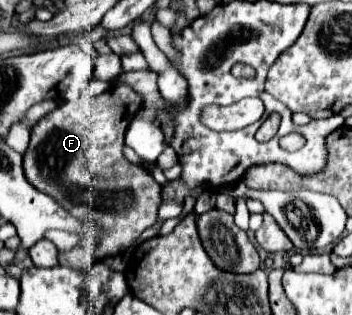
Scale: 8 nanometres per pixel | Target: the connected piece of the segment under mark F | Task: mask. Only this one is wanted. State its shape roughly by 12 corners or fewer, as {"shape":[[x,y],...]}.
{"shape":[[120,84],[32,128],[26,180],[106,232],[60,266],[118,256],[158,220],[124,156],[140,94]]}

